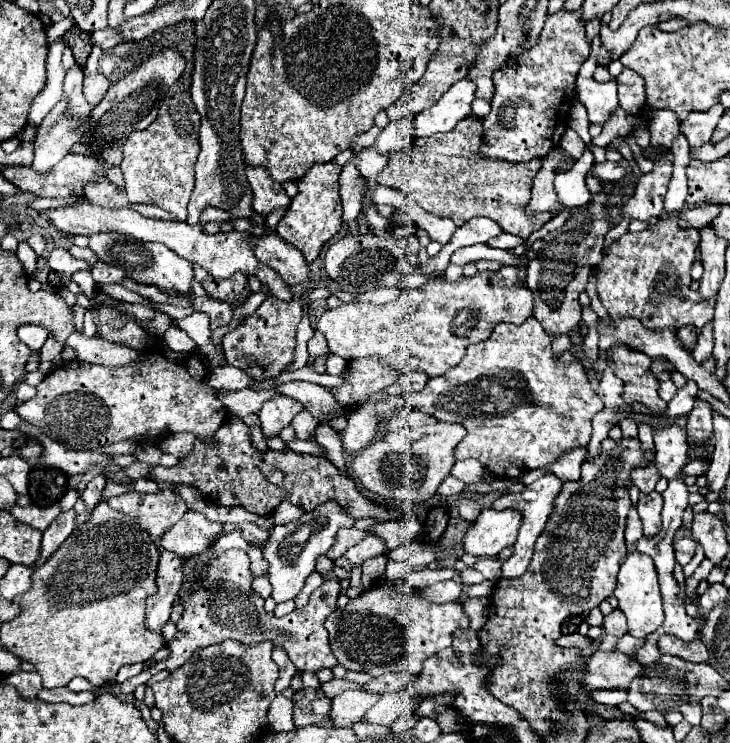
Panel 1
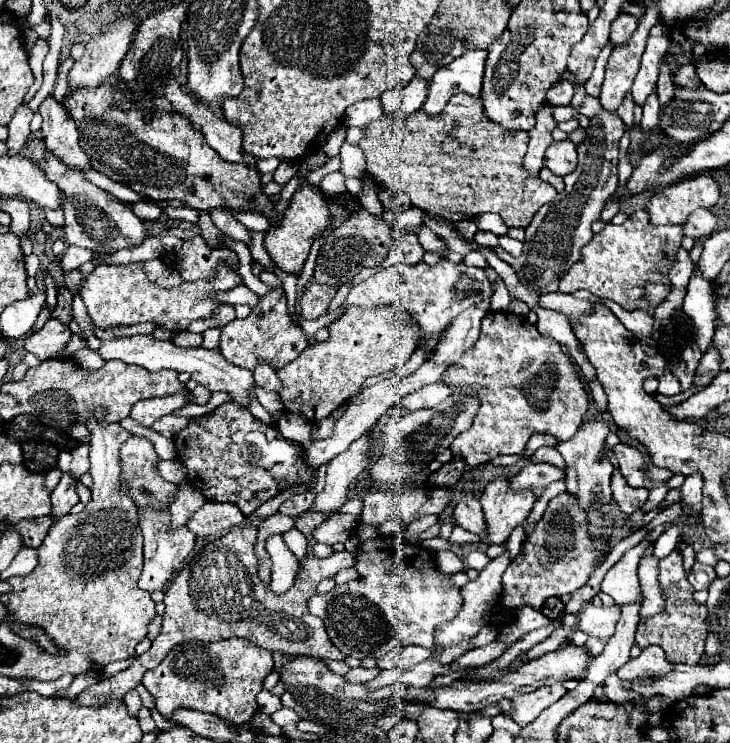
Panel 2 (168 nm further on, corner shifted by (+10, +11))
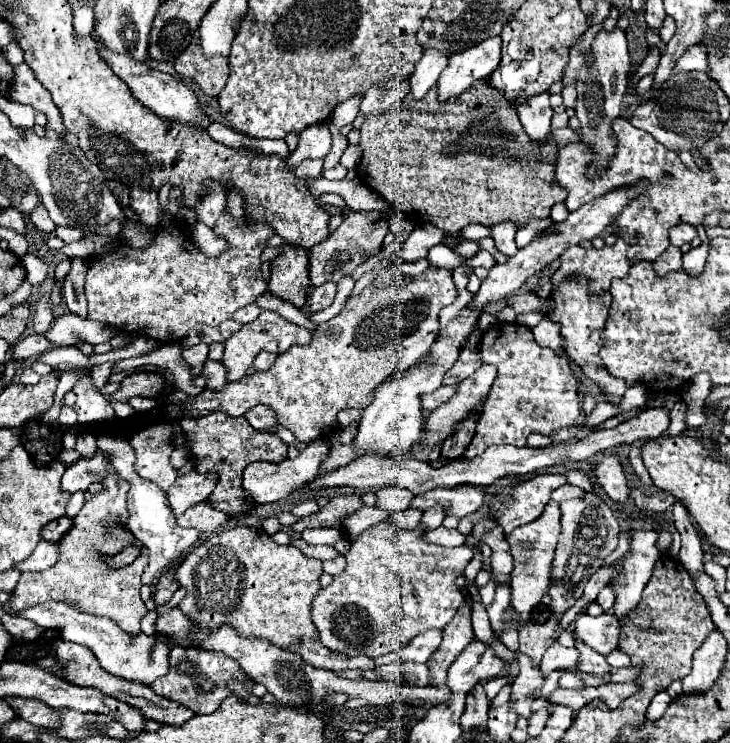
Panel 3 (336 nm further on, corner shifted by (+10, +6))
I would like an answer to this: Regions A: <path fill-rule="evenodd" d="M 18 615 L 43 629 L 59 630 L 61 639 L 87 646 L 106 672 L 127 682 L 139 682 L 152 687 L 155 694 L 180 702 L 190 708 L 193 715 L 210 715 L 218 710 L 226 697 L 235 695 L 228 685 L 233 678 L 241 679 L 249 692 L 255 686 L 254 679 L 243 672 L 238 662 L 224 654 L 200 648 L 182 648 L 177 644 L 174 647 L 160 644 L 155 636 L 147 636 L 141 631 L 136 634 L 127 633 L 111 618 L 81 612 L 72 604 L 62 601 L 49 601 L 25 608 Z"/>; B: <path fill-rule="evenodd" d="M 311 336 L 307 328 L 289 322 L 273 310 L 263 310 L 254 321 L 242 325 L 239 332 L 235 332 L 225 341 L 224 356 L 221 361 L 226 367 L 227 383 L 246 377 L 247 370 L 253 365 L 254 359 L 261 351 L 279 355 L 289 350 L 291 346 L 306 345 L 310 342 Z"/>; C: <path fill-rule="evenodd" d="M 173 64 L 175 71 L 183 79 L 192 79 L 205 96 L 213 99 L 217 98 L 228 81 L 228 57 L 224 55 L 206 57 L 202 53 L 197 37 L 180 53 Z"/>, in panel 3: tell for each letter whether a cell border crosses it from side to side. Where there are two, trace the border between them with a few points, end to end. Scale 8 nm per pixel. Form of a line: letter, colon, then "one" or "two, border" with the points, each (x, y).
A: two, border (171, 647), (168, 654), (167, 673), (159, 677), (151, 686)
B: one
C: one

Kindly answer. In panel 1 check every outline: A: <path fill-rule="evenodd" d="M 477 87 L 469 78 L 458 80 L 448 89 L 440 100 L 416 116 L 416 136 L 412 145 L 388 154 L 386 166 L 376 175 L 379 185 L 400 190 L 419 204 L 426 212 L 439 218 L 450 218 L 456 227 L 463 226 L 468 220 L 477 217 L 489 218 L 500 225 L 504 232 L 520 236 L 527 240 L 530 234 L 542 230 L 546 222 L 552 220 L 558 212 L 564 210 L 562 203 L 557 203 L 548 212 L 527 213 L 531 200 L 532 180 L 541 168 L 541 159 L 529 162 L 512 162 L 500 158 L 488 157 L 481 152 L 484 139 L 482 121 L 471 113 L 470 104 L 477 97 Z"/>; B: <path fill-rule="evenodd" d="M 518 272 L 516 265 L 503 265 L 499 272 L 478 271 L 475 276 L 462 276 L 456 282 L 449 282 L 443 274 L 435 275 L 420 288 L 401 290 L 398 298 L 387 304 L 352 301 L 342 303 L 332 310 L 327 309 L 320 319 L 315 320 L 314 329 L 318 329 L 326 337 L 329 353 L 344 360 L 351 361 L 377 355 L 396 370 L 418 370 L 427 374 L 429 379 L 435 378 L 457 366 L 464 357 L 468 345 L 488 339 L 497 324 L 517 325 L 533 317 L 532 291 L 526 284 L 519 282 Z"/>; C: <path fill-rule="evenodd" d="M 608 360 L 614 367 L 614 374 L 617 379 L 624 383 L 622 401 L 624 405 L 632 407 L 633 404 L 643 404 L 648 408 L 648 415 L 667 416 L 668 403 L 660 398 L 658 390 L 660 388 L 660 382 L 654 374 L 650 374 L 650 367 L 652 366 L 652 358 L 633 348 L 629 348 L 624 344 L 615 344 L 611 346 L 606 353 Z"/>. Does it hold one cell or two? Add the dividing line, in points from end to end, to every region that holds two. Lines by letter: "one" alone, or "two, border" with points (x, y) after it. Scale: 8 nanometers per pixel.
A: two, border (470, 113), (466, 114), (447, 131), (417, 137)
B: one
C: one

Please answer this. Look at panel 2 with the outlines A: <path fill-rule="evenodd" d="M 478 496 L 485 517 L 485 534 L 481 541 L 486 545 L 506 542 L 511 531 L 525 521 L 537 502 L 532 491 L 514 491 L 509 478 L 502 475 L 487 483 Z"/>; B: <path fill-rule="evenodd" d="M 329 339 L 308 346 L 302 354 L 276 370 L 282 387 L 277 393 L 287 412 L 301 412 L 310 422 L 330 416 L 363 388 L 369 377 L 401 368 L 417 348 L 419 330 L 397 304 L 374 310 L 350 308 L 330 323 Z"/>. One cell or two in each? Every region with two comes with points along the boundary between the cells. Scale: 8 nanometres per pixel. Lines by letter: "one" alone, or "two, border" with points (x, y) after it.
A: one
B: one

